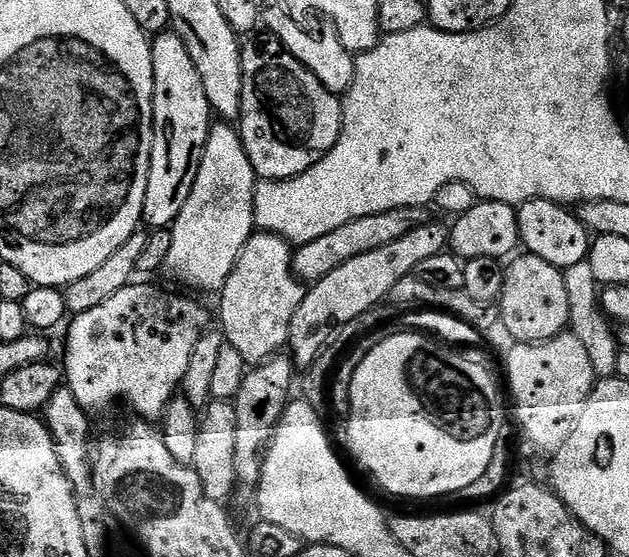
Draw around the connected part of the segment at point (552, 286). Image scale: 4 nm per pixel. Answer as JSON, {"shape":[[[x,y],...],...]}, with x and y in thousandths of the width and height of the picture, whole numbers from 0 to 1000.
{"shape":[[[839,456],[824,458],[816,470],[803,481],[793,540],[795,580],[803,582],[817,612],[831,618],[859,618],[897,598],[906,587],[897,487],[876,478],[876,470],[863,470],[863,463]]]}

